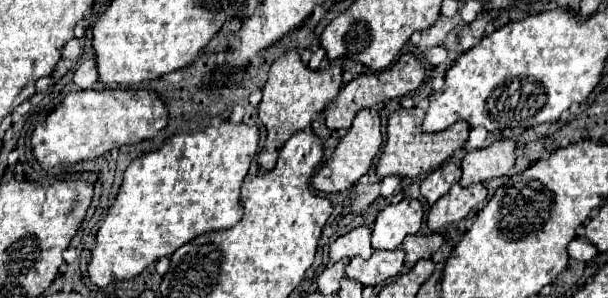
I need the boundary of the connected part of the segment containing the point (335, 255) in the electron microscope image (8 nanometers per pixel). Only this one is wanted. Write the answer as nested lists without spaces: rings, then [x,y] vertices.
[[[358,226],[358,228],[350,230],[348,234],[340,236],[336,242],[332,242],[332,246],[330,246],[330,260],[332,262],[338,262],[342,258],[352,258],[352,256],[362,256],[362,258],[372,256],[368,226]]]

